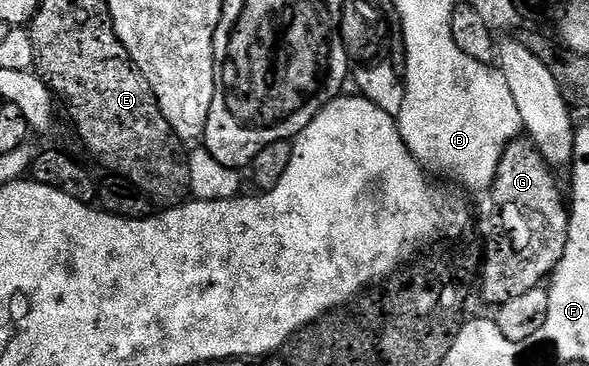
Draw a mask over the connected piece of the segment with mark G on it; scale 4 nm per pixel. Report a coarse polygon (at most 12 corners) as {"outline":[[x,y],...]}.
{"outline":[[528,138],[491,188],[497,244],[485,299],[506,303],[550,278],[570,204]]}

